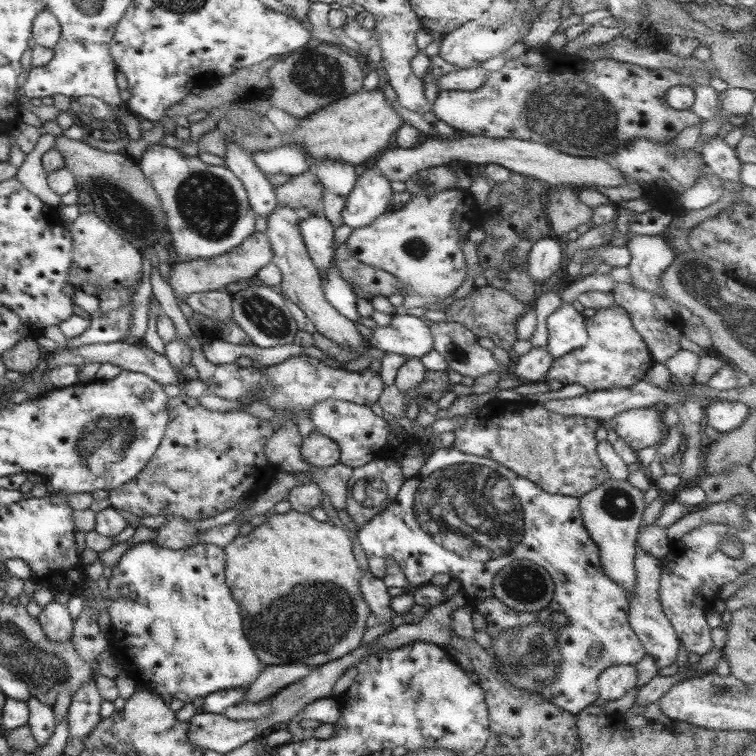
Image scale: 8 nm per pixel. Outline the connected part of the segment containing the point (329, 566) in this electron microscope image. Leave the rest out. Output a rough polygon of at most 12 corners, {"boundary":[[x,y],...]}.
{"boundary":[[272,513],[224,549],[264,665],[356,650],[370,614],[341,528]]}

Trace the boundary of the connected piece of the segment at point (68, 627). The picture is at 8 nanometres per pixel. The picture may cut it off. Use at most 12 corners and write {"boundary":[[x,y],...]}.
{"boundary":[[51,600],[36,618],[53,643],[69,641],[72,618]]}

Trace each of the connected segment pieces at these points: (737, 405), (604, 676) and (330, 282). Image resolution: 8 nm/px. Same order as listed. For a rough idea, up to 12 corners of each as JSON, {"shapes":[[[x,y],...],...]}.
{"shapes":[[[741,402],[705,403],[704,423],[720,435],[739,428],[749,414]],[[633,665],[604,668],[598,698],[612,701],[635,690]],[[335,261],[325,269],[325,301],[358,322],[356,297]]]}

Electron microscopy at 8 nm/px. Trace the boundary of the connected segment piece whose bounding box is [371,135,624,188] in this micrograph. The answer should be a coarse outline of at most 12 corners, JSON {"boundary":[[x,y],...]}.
{"boundary":[[473,135],[424,138],[384,151],[389,182],[452,160],[497,164],[551,187],[623,185],[603,157],[573,158],[538,142]]}

